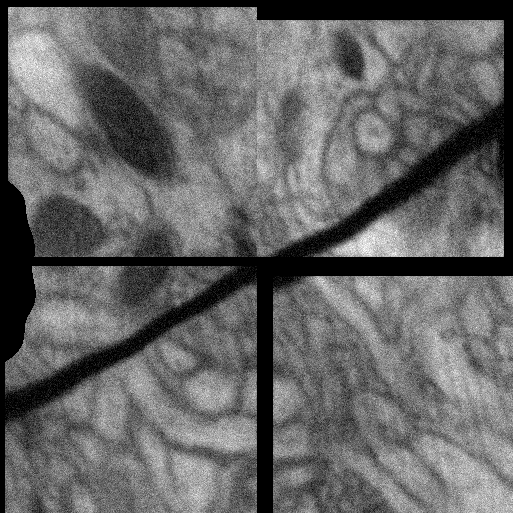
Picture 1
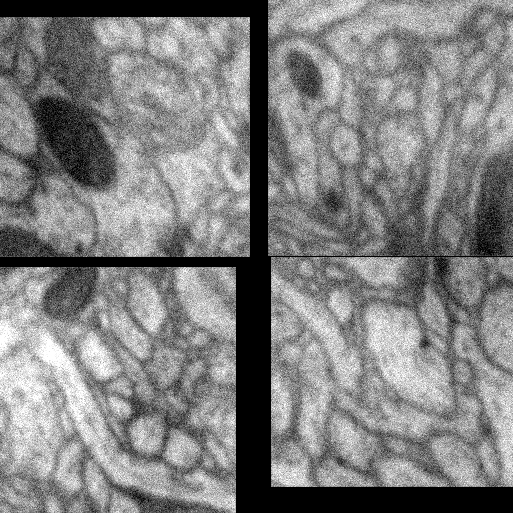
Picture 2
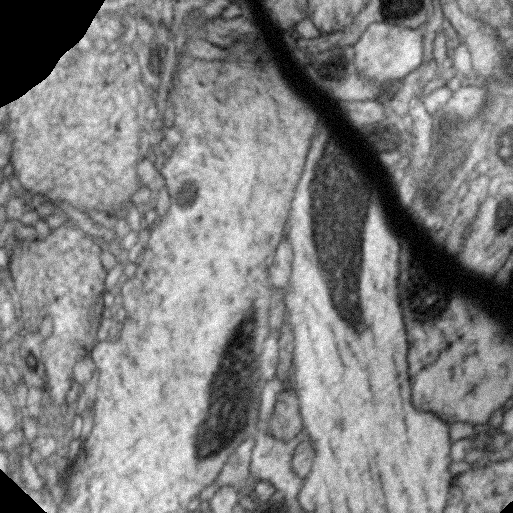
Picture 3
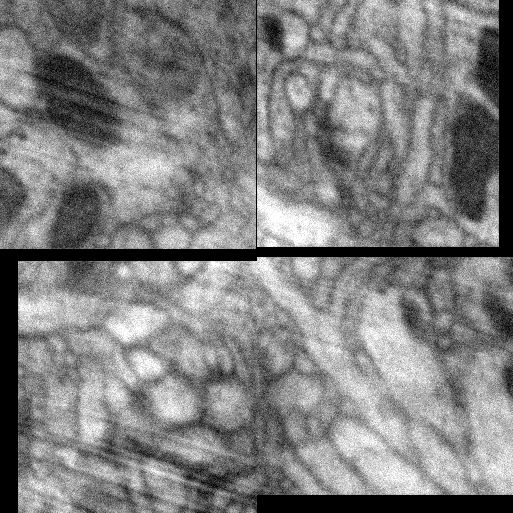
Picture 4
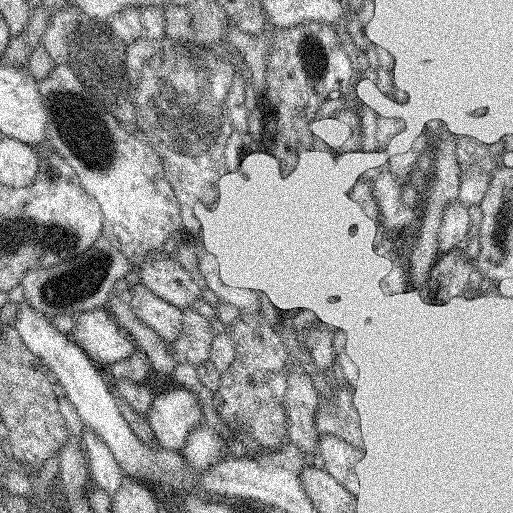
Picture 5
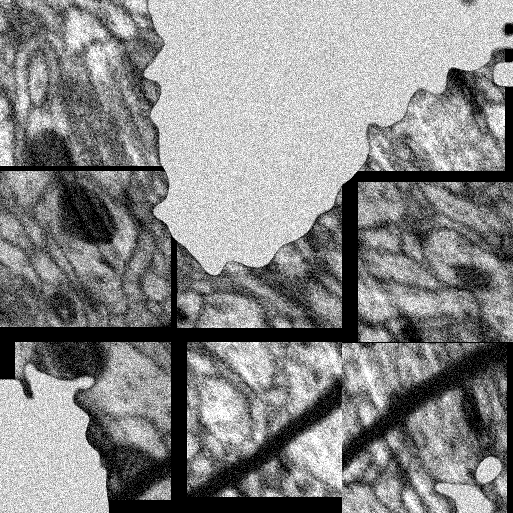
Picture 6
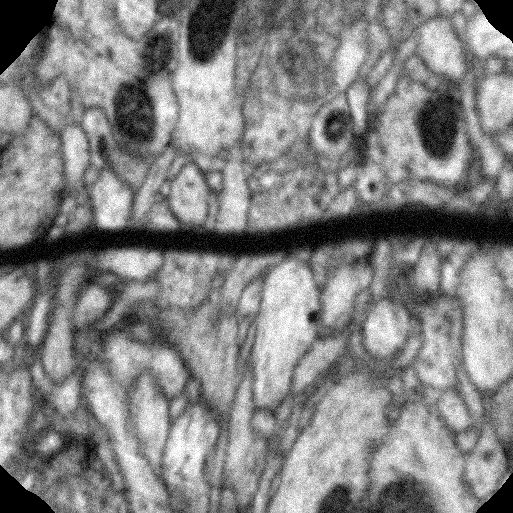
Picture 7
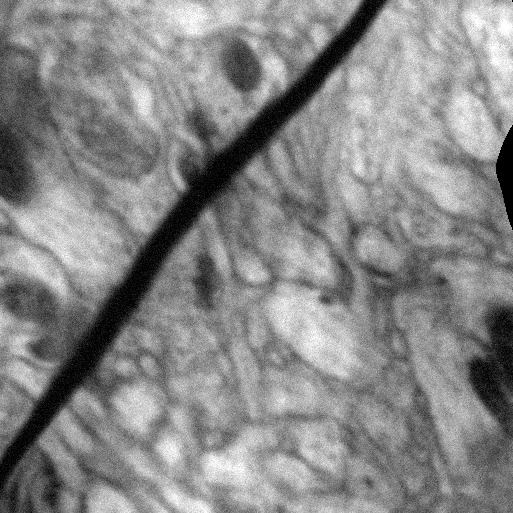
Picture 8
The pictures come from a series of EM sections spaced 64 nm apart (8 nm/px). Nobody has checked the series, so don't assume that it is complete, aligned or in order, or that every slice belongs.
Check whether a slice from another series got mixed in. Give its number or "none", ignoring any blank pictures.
3

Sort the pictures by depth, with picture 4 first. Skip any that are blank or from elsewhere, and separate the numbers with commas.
4, 1, 2, 5, 8, 7, 6

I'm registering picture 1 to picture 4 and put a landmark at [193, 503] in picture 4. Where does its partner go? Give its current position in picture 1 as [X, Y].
[230, 492]

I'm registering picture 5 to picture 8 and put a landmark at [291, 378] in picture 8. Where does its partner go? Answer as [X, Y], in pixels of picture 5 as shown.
[340, 405]

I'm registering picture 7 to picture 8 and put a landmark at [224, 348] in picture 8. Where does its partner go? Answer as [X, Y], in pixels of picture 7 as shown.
[224, 280]

